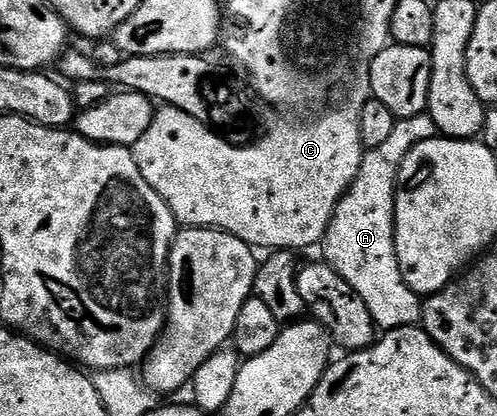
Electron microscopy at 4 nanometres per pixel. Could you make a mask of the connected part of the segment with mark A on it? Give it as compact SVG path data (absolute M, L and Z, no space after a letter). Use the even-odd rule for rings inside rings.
M428 112L398 120L395 131L391 131L391 139L366 152L361 160L359 175L355 175L351 187L338 203L335 215L325 232L324 260L359 292L371 311L373 321L378 328L385 331L398 329L400 326L417 325L421 319L422 300L407 287L399 267L393 212L397 198L399 167L407 151L438 136L438 133Z

